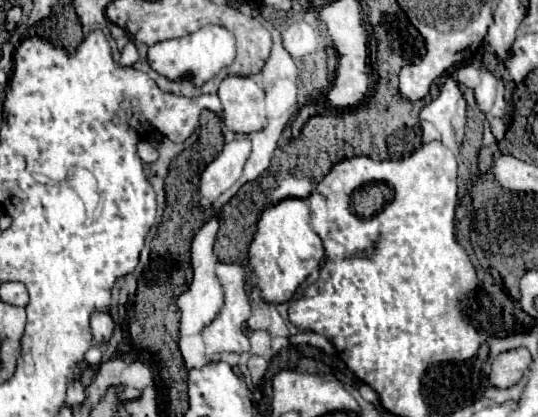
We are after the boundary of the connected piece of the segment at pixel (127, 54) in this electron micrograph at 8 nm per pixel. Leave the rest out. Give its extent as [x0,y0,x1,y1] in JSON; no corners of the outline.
[119,41,139,66]

